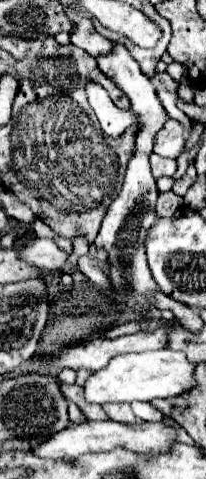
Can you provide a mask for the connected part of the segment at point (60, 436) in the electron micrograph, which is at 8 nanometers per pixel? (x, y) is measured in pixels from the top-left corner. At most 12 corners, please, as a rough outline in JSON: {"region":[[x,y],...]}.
{"region":[[84,421],[50,435],[30,453],[76,459],[124,445],[166,451],[176,431],[160,423]]}

